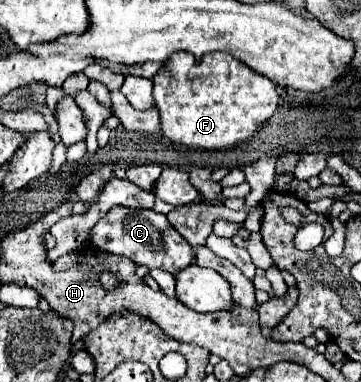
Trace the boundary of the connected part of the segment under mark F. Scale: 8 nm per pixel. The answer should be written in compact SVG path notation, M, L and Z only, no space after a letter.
M176 52L154 76L154 100L156 108L160 110L162 132L172 142L202 150L222 150L242 140L248 140L258 130L258 126L262 126L274 114L280 96L276 86L266 76L254 72L230 54L214 52L206 54L202 60L196 60L188 52Z

